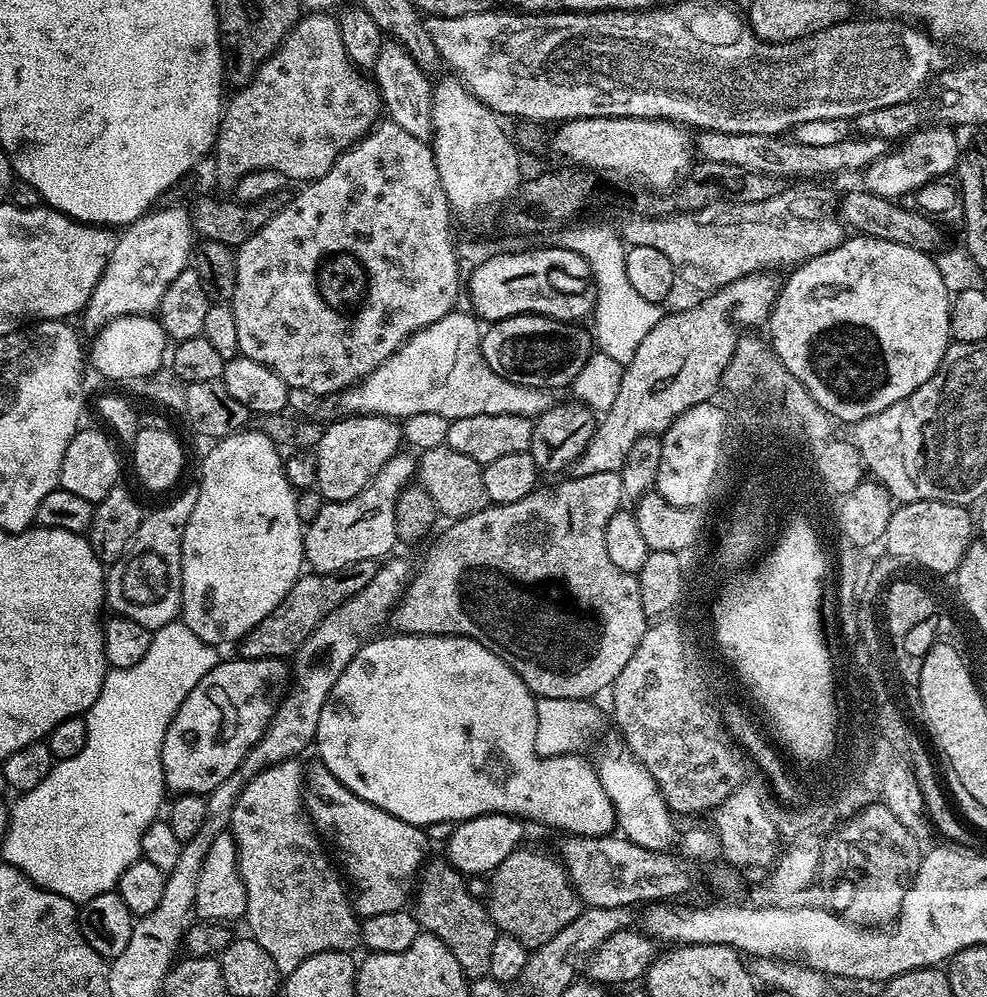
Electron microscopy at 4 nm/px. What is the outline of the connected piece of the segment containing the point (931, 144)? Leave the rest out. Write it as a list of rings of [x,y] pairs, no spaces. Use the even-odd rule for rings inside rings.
[[[936,126],[940,128],[924,128],[913,131],[912,135],[903,142],[897,143],[882,158],[878,158],[862,173],[863,187],[867,191],[885,196],[887,200],[903,198],[908,192],[921,188],[948,175],[960,163],[962,147],[956,141],[956,136],[951,127]]]

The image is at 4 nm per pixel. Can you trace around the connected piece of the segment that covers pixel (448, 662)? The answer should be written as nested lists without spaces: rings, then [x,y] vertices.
[[[403,634],[381,635],[363,644],[354,654],[350,666],[342,670],[342,678],[332,691],[332,697],[322,706],[322,714],[318,718],[318,730],[314,741],[315,751],[320,751],[319,763],[338,778],[358,798],[394,814],[399,820],[408,824],[425,826],[430,823],[465,821],[488,813],[509,813],[525,821],[537,820],[548,828],[561,828],[561,833],[574,836],[606,836],[617,827],[616,811],[606,790],[600,781],[600,775],[593,765],[583,760],[583,755],[540,756],[534,746],[536,737],[536,702],[531,690],[486,646],[474,642],[465,636],[405,636]]]

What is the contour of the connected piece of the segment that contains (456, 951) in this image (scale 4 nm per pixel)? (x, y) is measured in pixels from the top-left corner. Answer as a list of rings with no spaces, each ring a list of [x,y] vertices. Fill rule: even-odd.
[[[429,859],[422,869],[422,879],[414,896],[414,904],[415,902],[416,921],[420,923],[421,929],[431,936],[437,936],[448,947],[450,954],[458,958],[458,966],[462,966],[469,981],[487,976],[498,929],[485,901],[470,894],[466,876],[449,864],[447,859]]]

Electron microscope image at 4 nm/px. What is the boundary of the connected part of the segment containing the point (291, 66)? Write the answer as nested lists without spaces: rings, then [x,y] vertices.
[[[308,12],[307,14],[301,15],[300,21],[289,30],[286,34],[286,38],[278,45],[273,56],[266,62],[262,62],[262,66],[256,71],[252,81],[244,88],[235,89],[235,91],[227,97],[220,117],[220,129],[216,131],[214,157],[216,156],[217,182],[220,183],[222,187],[231,189],[246,174],[261,172],[262,170],[281,172],[289,181],[300,180],[299,182],[311,182],[322,178],[322,174],[326,174],[326,170],[330,170],[330,166],[334,166],[336,159],[340,157],[346,149],[358,143],[363,136],[367,136],[381,119],[382,101],[380,98],[380,90],[369,77],[367,80],[364,76],[367,75],[365,75],[361,69],[357,68],[346,54],[346,46],[342,46],[340,21],[335,15],[327,12]]]

